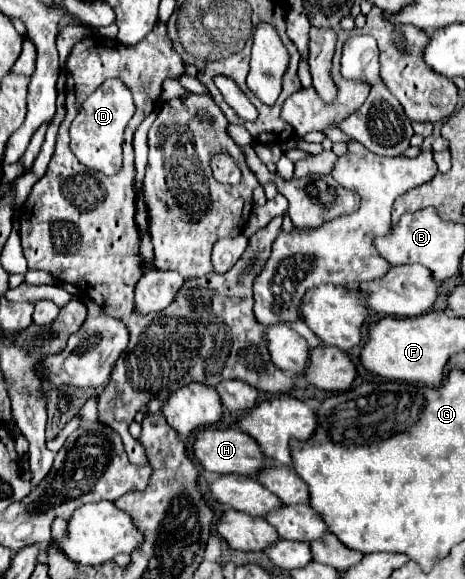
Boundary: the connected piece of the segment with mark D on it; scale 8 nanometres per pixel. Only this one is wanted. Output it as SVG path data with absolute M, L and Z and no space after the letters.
M106 80L80 108L70 126L70 148L87 168L112 176L122 162L122 134L135 112L132 92L120 80Z

